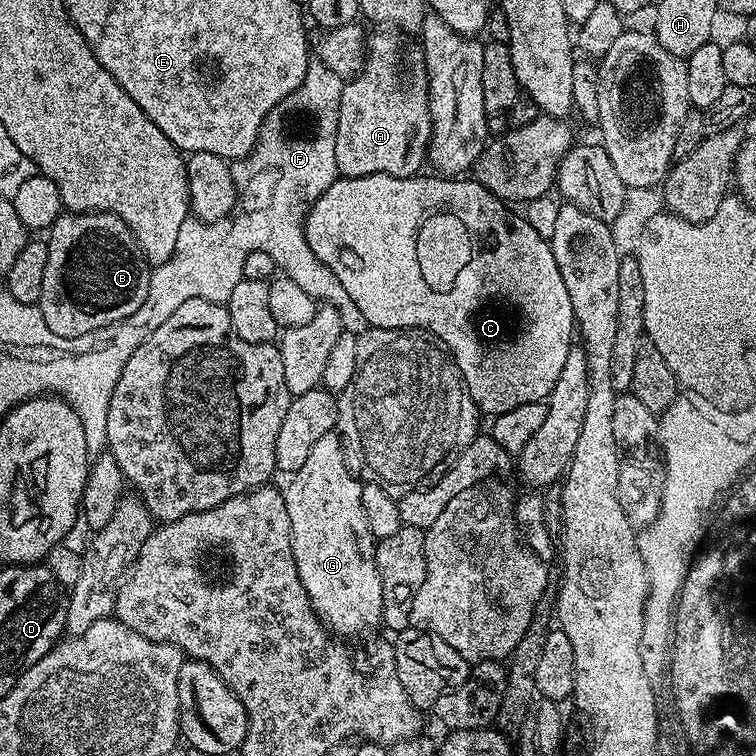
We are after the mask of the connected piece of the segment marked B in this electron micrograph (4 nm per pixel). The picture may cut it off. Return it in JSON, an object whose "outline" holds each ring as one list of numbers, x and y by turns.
{"outline":[[65,211,47,229,46,243,46,275,42,278,42,298,38,307,46,326,50,326,54,334,62,334,66,338,90,334,90,330,130,318,130,314,146,302,152,268,126,222,114,213]]}

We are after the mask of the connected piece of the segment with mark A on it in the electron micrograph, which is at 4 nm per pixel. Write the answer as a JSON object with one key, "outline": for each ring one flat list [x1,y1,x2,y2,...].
{"outline":[[376,30,367,37,364,65,358,75,351,77,342,90,342,102,338,106,338,138,334,142,334,158,338,162,340,176,365,176,366,174,390,174,391,176,415,176,425,167,428,159,428,143,432,137,432,119,430,118,430,94,428,93,428,71,424,49,415,35,403,30]]}

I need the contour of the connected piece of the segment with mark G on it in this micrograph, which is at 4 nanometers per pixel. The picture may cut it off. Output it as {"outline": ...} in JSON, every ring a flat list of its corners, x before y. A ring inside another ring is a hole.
{"outline":[[330,431,322,434,322,438,318,438,318,442,314,442,310,454,306,457,306,462,302,462,302,470,291,473,289,480,292,481,289,482,288,488,285,487,283,489,283,493,284,501,286,502,286,514,290,514,290,538,292,539,294,566,298,570,298,578,310,598,312,609,316,611,316,617,321,620,329,633,335,634,340,638,349,638,348,636,360,636,363,632,370,631,375,624,379,625,381,623,382,578,378,574,378,566,376,565,376,545,378,541,370,530,370,522,366,522,366,510,362,510,362,490,364,489,364,484,352,477,352,472,348,469,347,462,340,457,340,440,336,435,335,431]]}

